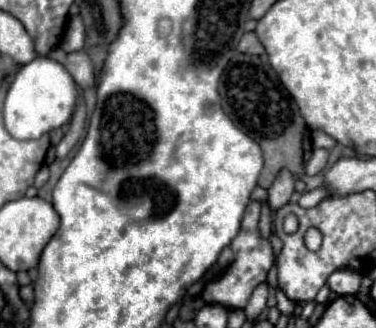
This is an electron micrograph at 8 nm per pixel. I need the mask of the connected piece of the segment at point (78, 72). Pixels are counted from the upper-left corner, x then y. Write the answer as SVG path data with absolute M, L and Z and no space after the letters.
M56 47L56 51L52 51L52 55L48 55L48 57L64 63L64 67L68 67L70 75L74 77L74 81L78 83L80 89L94 87L94 65L84 51L64 53L60 47Z

